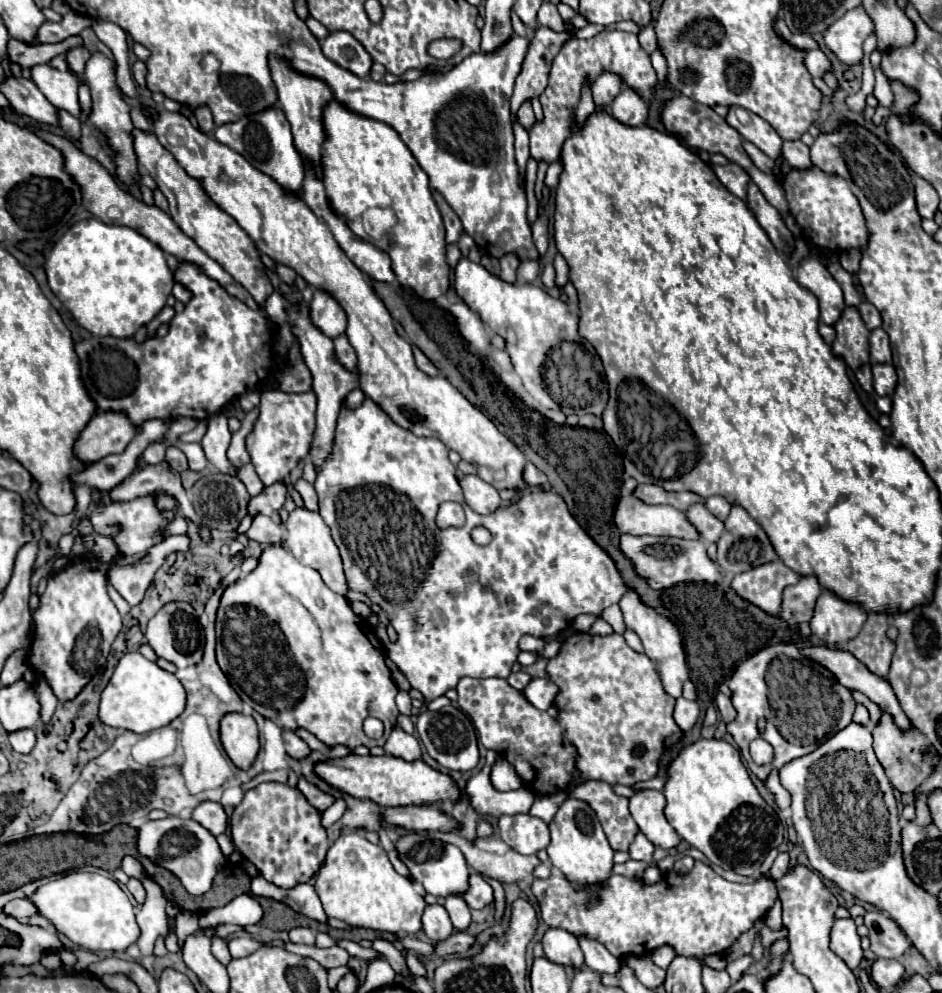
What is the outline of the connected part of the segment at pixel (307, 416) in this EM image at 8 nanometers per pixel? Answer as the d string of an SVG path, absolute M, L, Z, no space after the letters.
M264 391L260 395L260 417L246 437L246 449L250 461L256 467L260 481L268 487L282 481L300 459L308 455L314 427L316 427L316 395L308 393L284 393L284 391Z

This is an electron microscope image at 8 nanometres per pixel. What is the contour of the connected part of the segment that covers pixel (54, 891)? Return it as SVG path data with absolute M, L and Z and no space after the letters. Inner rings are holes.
M70 871L60 879L42 885L32 897L38 911L54 923L72 943L88 951L124 951L140 937L136 913L130 897L122 887L104 875Z

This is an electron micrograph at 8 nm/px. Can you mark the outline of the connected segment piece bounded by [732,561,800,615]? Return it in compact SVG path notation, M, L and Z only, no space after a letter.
M770 561L736 575L732 589L742 599L758 605L766 613L778 615L782 611L782 591L788 585L796 585L798 581L800 575L782 561Z

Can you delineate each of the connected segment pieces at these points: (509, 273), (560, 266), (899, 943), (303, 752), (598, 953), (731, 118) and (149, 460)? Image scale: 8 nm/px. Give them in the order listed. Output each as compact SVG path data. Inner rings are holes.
M506 253L502 259L500 259L500 267L502 267L502 279L504 281L516 281L516 267L518 267L520 259L514 255L514 253Z
M556 255L554 259L554 269L556 269L556 287L564 287L568 283L568 265L562 255Z
M870 911L864 915L864 925L868 927L868 939L870 949L876 957L888 957L888 959L900 959L906 949L910 947L910 941L902 935L900 927L882 911Z
M284 729L284 731L282 731L282 739L284 739L284 743L286 743L286 753L288 753L290 757L302 759L302 757L306 757L306 755L310 753L310 747L308 747L294 731Z
M580 935L578 937L578 943L580 943L580 949L584 953L584 959L586 959L586 965L592 969L592 971L598 971L598 973L616 973L618 967L620 967L620 959L612 957L608 953L608 949L604 949L604 945L600 945L596 939L590 939L586 935Z
M730 107L728 115L726 115L726 121L730 127L734 127L746 141L754 143L758 149L762 149L768 157L772 159L778 159L780 157L780 149L782 149L782 139L780 135L764 121L760 119L758 115L750 113L750 121L748 123L742 123L738 117L736 117L736 107Z
M156 441L156 443L150 443L146 449L144 449L144 453L142 453L142 459L144 459L144 463L146 465L156 465L156 463L162 463L166 457L164 457L164 453L166 453L166 449L168 449L170 445L166 445L164 441Z

